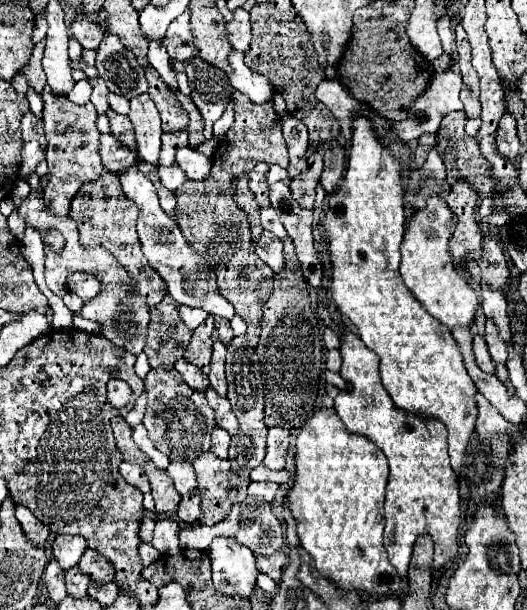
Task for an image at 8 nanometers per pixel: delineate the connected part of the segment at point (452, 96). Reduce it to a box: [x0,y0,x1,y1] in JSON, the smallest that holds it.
[391,70,463,142]

